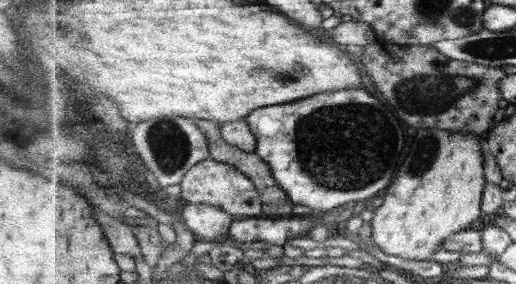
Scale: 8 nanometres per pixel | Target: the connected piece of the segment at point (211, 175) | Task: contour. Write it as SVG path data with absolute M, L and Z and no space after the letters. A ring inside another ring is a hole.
M207 159L193 166L181 181L181 198L191 204L209 204L233 216L263 217L262 195L255 182L230 163Z

